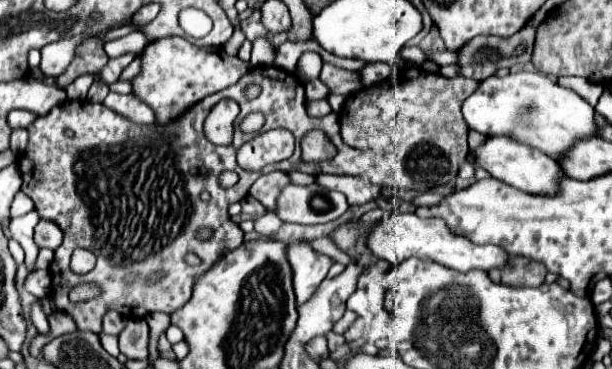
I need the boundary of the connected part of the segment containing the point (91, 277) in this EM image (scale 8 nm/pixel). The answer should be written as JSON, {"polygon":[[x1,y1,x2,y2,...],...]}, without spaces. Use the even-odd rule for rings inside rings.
{"polygon":[[253,67,235,85,197,101,193,107,189,107,189,111,185,111,181,117,177,117,169,123,157,121,153,125,141,125,141,123,129,121,127,117,121,117,121,113,111,111,103,103,65,101,65,105,57,105,47,115,37,117,37,121,27,131,29,131,29,145,21,157,25,163,21,167,21,177,23,177,21,191,33,199,35,209,39,211,41,219,55,221,65,235,63,245,55,251,55,259,49,267,51,295,55,299,55,305,61,311,73,315,79,331,91,331,91,333,101,331,101,319,107,311,119,311,127,319,143,319,149,313,155,313,155,311,173,313,175,309,185,305,193,293,195,279,199,275,203,275,205,271,209,271,225,253,241,247,243,231,239,229,237,223,231,221,227,207,231,203,247,197,251,185,263,173,273,171,273,169,283,169,283,167,285,167,285,171,293,171,293,169,297,169,297,161,299,161,299,171,309,173,309,175,317,175,317,173,363,175,369,169,369,165,373,163,371,151,359,151,341,141,338,114,332,112,321,119,307,115,303,83,293,73,283,71,279,67],[249,85,261,87,261,93,255,99,247,99,247,95,245,95,245,89],[221,99,233,99,241,105,241,113,235,123,235,137,233,137,231,147,217,147,217,145,209,143,203,135,203,121,209,115,211,107,215,103,219,103],[257,111,263,113,263,117,265,117,263,129,259,133,265,133,269,129,289,129,295,135,295,153,289,157,289,161,283,161,283,163,277,163,275,167,253,173,253,171,245,171,237,165,235,153,243,143,247,143,255,137,255,133,241,133,241,121,249,113,257,113],[67,129,73,131,73,137,65,135],[311,129,323,131,333,141,333,145,337,147,337,155,333,159,321,161,321,163,303,163,301,137,305,133,309,133],[223,171,235,171,239,175,239,181,229,189,223,189,219,185,219,175],[201,229,211,229,211,233,213,233,211,239,199,239,197,233],[79,247,89,249,97,255,97,265,85,275,77,275,69,267,71,255],[187,253,195,253,201,259,201,267,189,267,185,263],[127,273,137,273,139,275,137,281,133,281,131,285,125,285,123,277],[155,273,161,273,159,281,151,281,151,275,155,275],[83,283,97,285,101,293,89,301,79,301,79,303,69,301,69,291]]}

